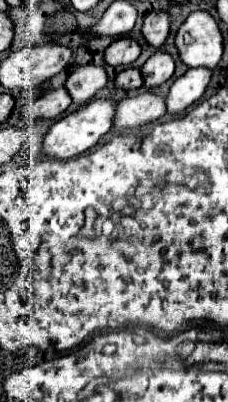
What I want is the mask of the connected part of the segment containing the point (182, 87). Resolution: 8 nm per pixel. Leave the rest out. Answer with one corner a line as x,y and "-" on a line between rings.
190,67
182,77
178,77
168,93
168,113
180,113
196,103
204,95
210,77
212,69
208,67

